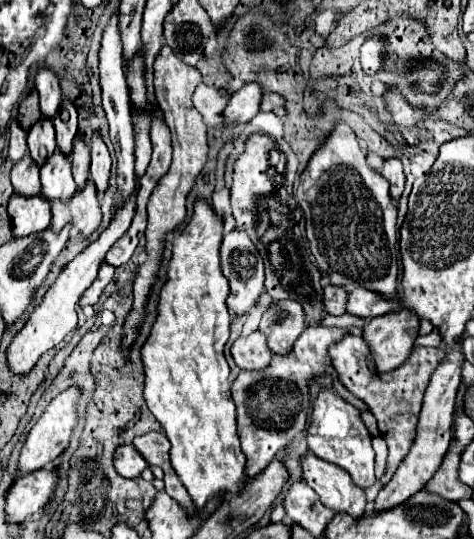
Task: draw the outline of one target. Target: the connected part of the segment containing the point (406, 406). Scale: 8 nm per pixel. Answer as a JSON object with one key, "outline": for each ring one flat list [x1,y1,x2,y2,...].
{"outline":[[346,335,346,339,340,339,330,347,330,359,334,369,338,371,338,379,352,391,356,397,366,401,370,405,370,411,378,419,380,435,388,443,388,465,386,473,382,475,382,483,388,483,398,469,398,465,408,455,414,437,416,437,416,425,418,415,422,409,422,397,426,391,426,385,430,381,430,375,438,367,438,363,444,359,444,351,436,347,418,347,412,351,412,355,394,371,390,373,376,373,372,353,362,337]]}

